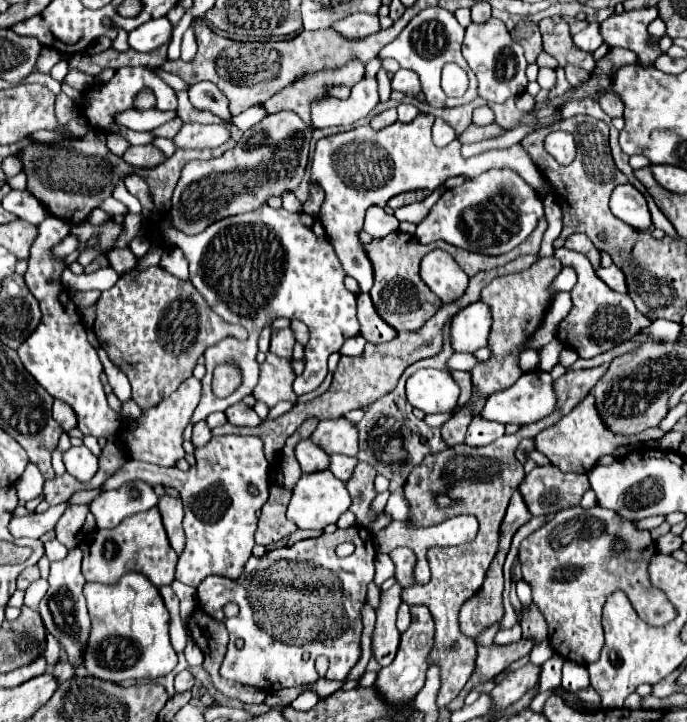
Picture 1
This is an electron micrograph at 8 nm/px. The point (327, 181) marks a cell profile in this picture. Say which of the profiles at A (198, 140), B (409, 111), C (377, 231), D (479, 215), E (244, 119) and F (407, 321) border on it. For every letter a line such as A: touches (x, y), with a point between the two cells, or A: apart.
A: apart
B: touches (408, 122)
C: touches (366, 211)
D: touches (512, 170)
E: apart
F: touches (371, 265)

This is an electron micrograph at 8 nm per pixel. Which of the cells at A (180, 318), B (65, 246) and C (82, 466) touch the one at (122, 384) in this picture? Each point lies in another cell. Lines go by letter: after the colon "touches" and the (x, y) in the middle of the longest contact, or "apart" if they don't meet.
A: touches (119, 369)
B: apart
C: apart

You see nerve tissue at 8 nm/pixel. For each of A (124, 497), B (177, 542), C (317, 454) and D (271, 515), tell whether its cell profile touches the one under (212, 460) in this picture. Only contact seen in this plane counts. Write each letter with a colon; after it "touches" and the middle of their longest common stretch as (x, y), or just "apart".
A: touches (130, 481)
B: touches (183, 526)
C: apart
D: touches (254, 531)

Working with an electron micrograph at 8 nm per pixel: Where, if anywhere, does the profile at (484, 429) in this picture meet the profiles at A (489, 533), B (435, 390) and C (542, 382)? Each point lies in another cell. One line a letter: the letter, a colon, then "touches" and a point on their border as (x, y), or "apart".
A: touches (484, 445)
B: apart
C: touches (491, 420)

